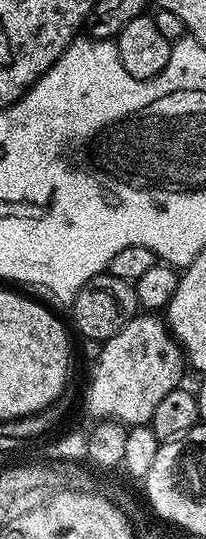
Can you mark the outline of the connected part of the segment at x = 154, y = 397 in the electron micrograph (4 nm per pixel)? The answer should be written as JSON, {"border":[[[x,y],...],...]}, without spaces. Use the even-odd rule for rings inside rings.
{"border":[[[136,315],[119,333],[101,342],[99,349],[94,378],[86,389],[86,405],[99,422],[119,421],[127,427],[147,424],[160,399],[183,384],[182,368],[188,362],[161,316]]]}

